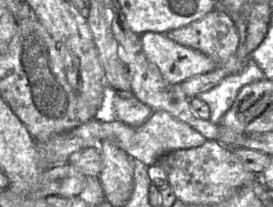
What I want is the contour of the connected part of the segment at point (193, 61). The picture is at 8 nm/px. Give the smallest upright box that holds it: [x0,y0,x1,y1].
[141,32,217,84]

